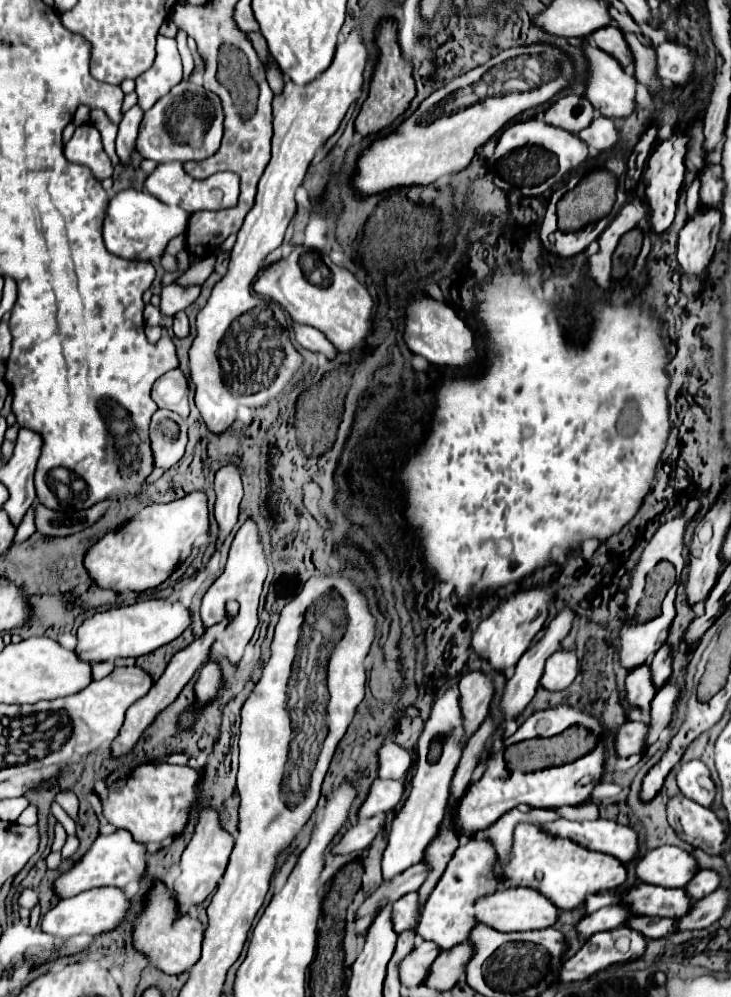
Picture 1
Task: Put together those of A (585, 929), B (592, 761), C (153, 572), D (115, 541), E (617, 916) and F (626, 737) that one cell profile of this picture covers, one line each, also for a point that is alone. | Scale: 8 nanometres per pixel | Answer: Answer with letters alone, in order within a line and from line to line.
A E
B
C D
F

